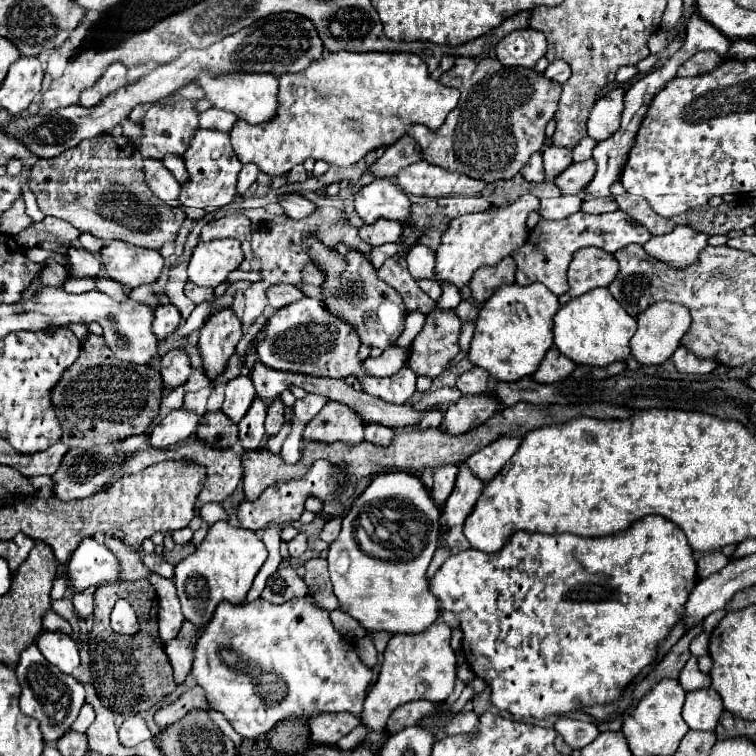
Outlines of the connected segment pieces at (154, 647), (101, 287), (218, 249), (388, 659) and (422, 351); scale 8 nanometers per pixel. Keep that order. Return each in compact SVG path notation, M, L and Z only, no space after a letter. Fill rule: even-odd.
M148 579L140 581L120 581L102 585L94 593L94 625L90 631L90 655L92 655L92 673L94 687L102 703L110 707L114 713L132 715L146 711L158 705L166 695L176 689L174 677L170 675L170 663L166 659L164 647L160 649L158 637L158 595ZM118 599L130 601L138 615L140 631L136 635L122 635L112 631L110 613ZM106 647L106 649L98 649Z
M86 277L86 279L92 279L96 283L96 291L102 291L112 299L118 299L118 301L128 299L128 293L122 287L122 283L116 283L114 279L108 279L108 277Z
M236 239L202 241L192 251L188 277L200 287L218 287L226 281L228 273L242 263L242 259L240 241Z
M432 623L424 633L418 635L392 635L384 651L382 671L376 685L370 689L362 721L370 731L382 731L390 713L410 701L446 701L456 681L456 655L450 647L450 627L446 623Z
M436 307L426 317L424 329L416 335L416 339L414 339L414 343L412 343L410 351L408 351L408 367L416 375L428 375L430 379L438 377L440 373L446 371L446 367L450 365L450 361L460 353L458 337L460 337L460 319L458 319L456 311L454 309L442 311L442 309Z

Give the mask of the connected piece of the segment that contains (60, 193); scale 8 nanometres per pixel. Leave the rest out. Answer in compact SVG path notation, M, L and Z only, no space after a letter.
M100 135L80 141L58 157L38 159L32 167L30 189L44 215L68 221L76 229L88 231L104 241L122 239L138 247L162 249L162 245L176 241L186 221L184 213L162 203L146 187L142 155L126 137L114 139L112 135Z

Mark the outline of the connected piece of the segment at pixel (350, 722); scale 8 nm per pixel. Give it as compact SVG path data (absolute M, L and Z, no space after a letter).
M342 711L342 713L312 717L308 723L312 733L312 743L336 745L344 735L348 735L356 725L360 725L360 719L354 715L348 715L348 711Z

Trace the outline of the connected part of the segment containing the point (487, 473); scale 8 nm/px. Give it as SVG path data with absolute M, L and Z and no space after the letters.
M502 437L496 439L494 443L484 445L482 449L478 449L476 453L472 453L466 463L472 469L472 473L476 477L480 477L484 483L490 481L502 467L504 463L514 455L514 451L518 449L522 439L518 437Z

